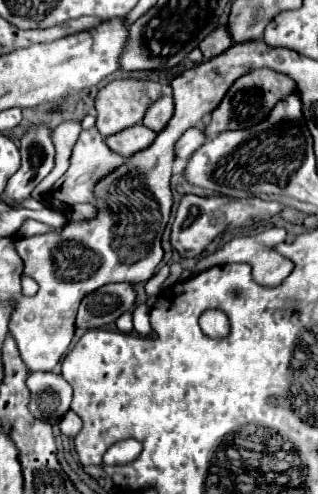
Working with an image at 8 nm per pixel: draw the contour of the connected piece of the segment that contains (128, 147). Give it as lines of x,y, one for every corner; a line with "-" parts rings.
140,123
138,127
130,127
126,131
120,131
118,135
110,135
106,139
106,143
112,151
128,157
128,155
134,155
134,153
150,147
150,143
154,139
156,139
156,133

